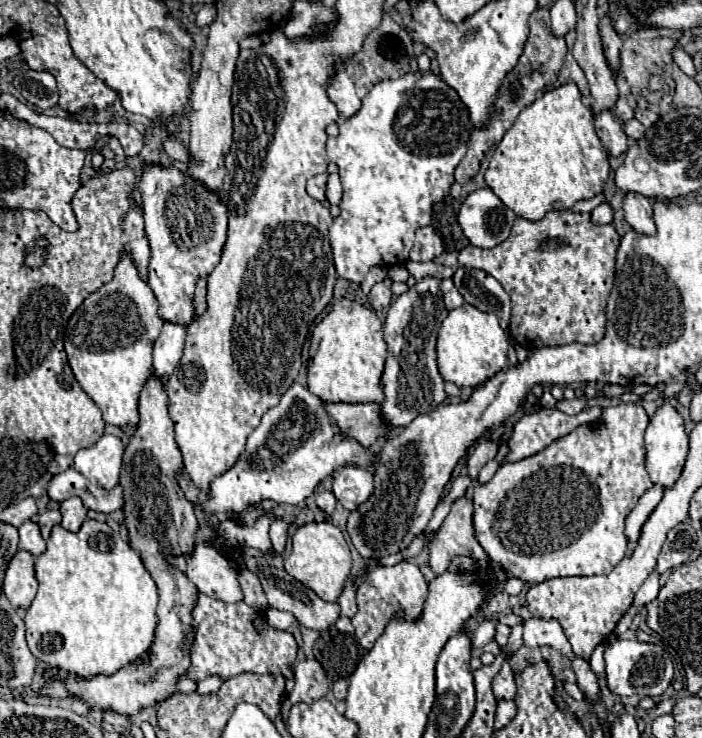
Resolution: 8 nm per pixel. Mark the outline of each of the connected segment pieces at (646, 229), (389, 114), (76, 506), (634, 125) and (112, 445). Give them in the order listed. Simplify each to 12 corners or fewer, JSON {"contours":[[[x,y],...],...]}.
{"contours":[[[639,193],[623,197],[627,223],[655,235],[651,201]],[[439,75],[379,81],[329,137],[337,275],[409,259],[469,111]],[[79,497],[61,503],[61,527],[77,533],[87,519]],[[637,119],[627,121],[623,131],[629,139],[637,141],[645,135]],[[103,435],[75,469],[105,489],[119,483],[123,443]]]}

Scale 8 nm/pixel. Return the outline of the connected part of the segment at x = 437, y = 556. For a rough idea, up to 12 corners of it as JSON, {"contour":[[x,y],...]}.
{"contour":[[453,503],[439,533],[429,543],[435,575],[453,557],[489,563],[475,539],[473,505]]}

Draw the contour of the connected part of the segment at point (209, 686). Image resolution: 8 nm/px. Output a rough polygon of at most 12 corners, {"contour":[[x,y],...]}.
{"contour":[[217,675],[203,679],[197,685],[201,695],[213,693],[221,687],[223,679]]}

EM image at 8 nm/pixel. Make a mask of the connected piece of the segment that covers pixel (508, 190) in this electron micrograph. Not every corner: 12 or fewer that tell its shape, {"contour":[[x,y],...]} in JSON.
{"contour":[[575,83],[505,131],[485,181],[539,221],[599,195],[609,155]]}

